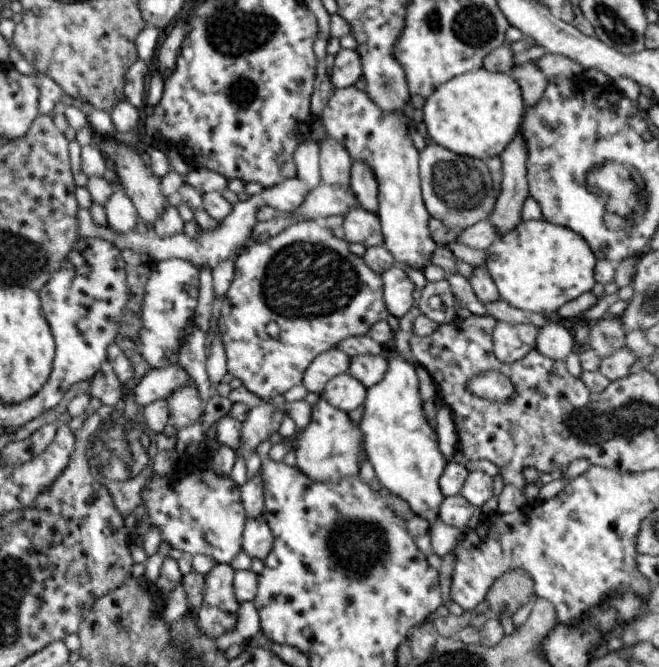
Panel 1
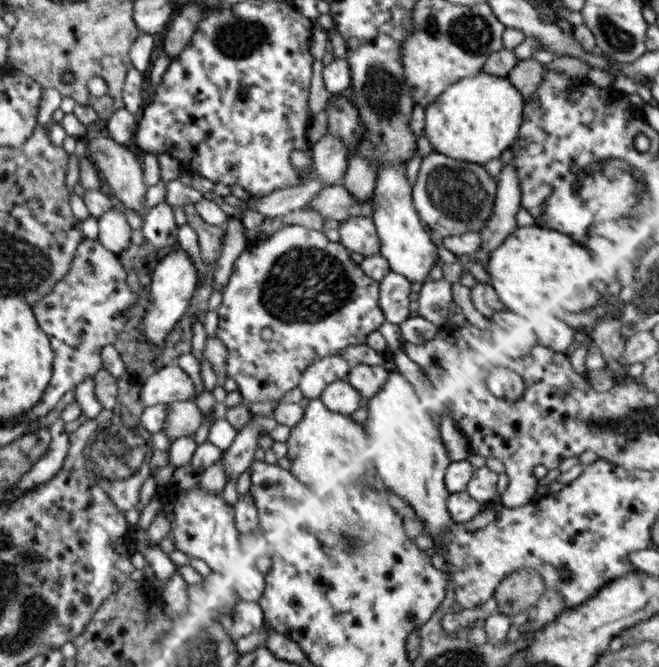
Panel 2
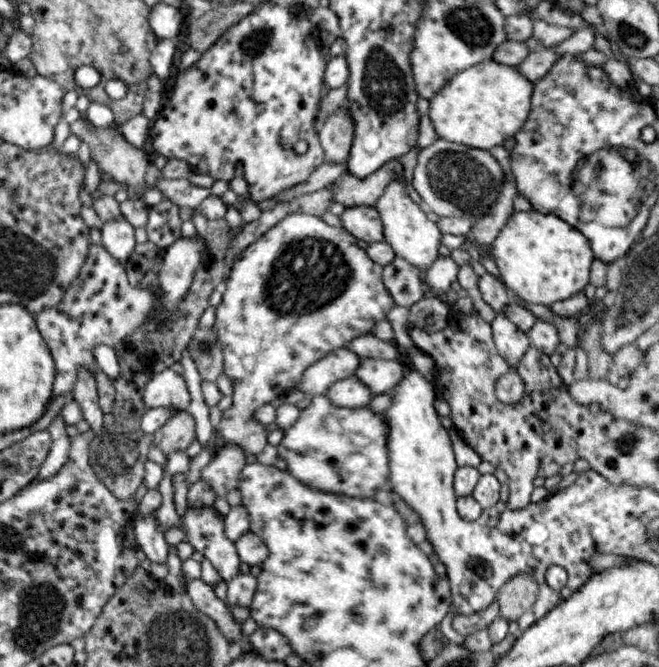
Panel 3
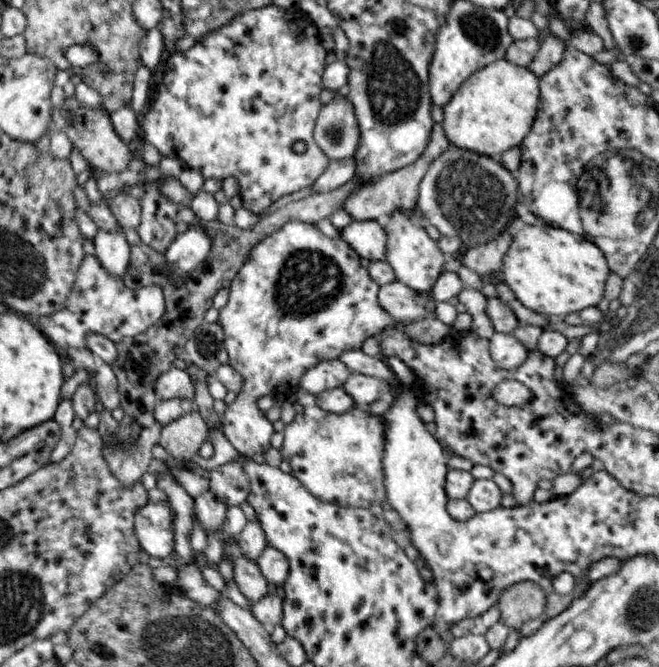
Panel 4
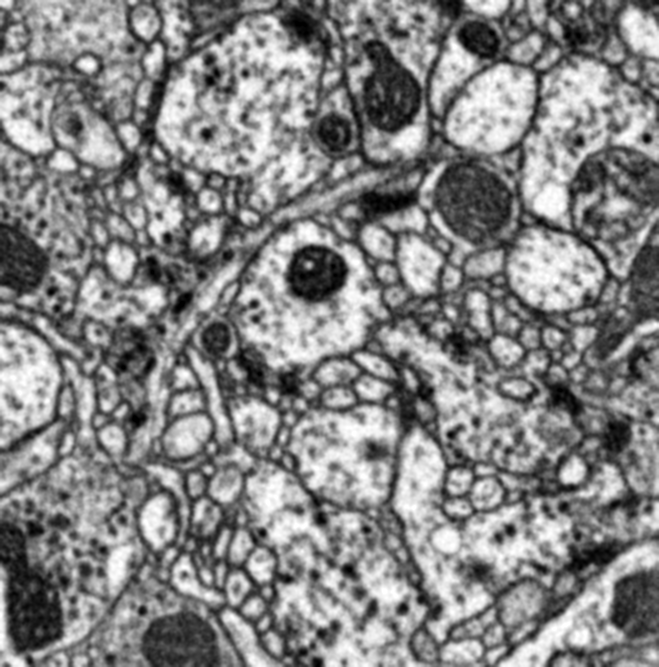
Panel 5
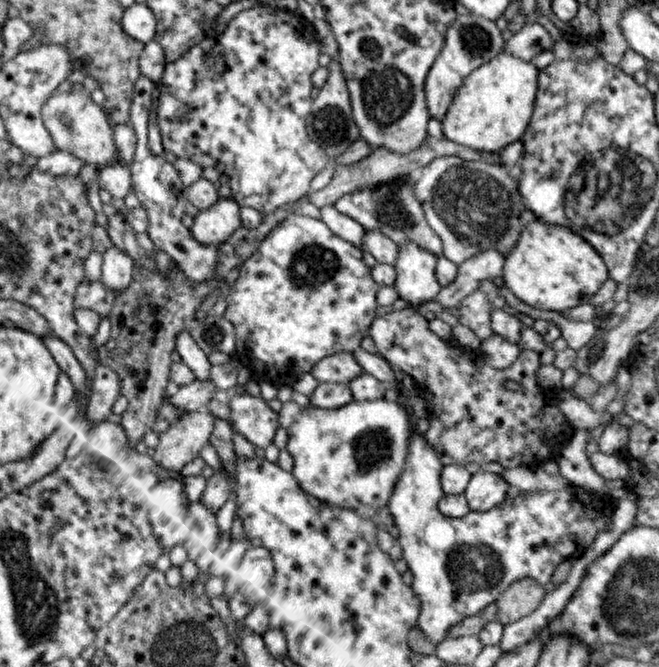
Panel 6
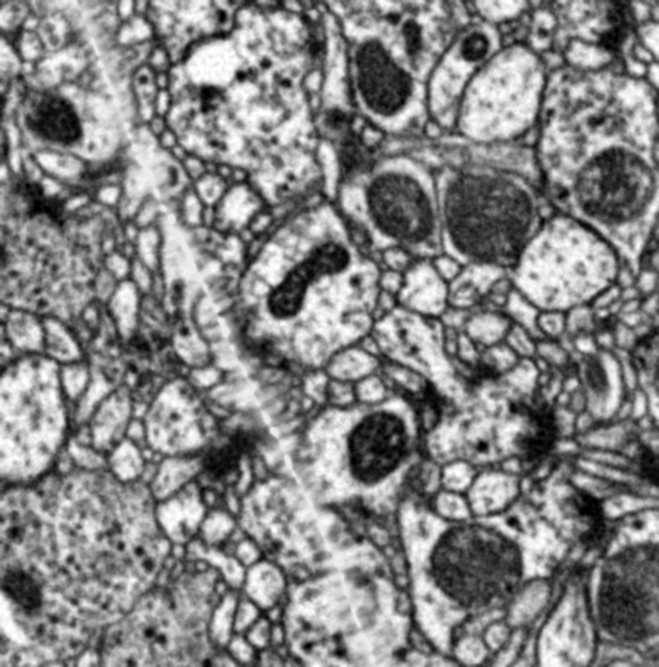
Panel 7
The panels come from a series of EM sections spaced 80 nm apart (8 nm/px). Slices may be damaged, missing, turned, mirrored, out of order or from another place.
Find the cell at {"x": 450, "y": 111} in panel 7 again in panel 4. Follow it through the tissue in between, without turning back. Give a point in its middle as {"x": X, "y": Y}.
{"x": 473, "y": 38}

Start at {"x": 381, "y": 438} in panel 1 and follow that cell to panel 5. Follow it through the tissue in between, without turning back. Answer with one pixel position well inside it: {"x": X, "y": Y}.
{"x": 466, "y": 565}

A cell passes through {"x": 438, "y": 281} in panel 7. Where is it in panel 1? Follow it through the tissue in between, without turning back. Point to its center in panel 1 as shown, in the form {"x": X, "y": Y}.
{"x": 381, "y": 139}

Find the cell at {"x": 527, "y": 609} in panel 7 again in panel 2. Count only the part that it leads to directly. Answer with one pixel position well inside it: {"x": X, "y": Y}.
{"x": 520, "y": 593}

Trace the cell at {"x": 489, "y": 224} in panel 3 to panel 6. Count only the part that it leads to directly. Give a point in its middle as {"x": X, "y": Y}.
{"x": 489, "y": 265}

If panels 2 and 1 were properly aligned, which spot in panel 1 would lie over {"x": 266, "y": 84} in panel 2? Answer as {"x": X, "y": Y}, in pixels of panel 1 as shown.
{"x": 271, "y": 80}

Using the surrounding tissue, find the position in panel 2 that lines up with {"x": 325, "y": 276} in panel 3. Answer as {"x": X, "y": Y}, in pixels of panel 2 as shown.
{"x": 322, "y": 288}

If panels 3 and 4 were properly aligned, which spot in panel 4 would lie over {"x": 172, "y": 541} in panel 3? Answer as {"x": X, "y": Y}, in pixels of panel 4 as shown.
{"x": 181, "y": 543}

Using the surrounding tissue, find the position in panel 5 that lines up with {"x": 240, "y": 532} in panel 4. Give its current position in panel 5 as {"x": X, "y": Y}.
{"x": 232, "y": 525}

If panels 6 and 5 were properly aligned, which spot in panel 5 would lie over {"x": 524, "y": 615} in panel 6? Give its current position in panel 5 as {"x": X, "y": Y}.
{"x": 528, "y": 619}

